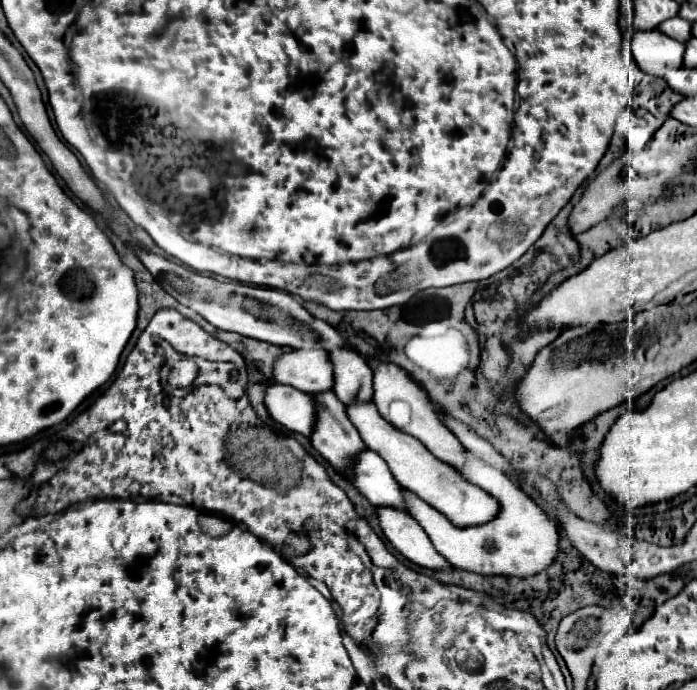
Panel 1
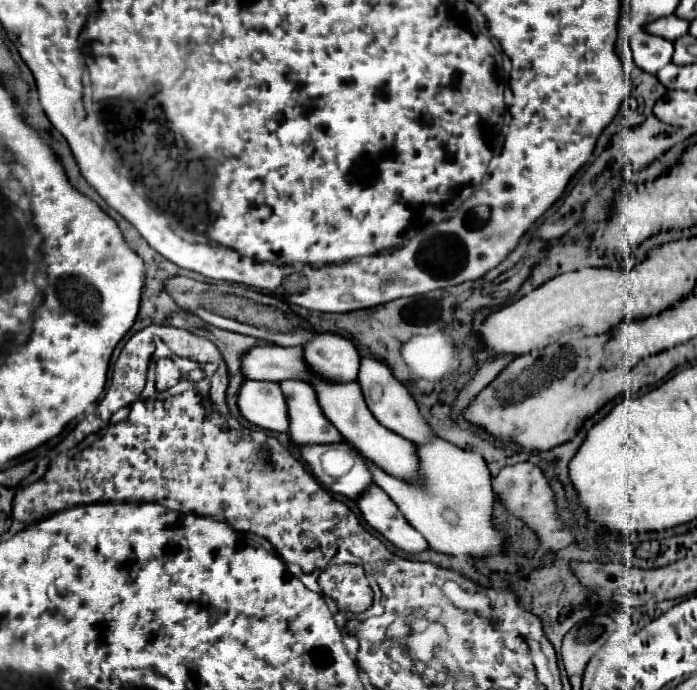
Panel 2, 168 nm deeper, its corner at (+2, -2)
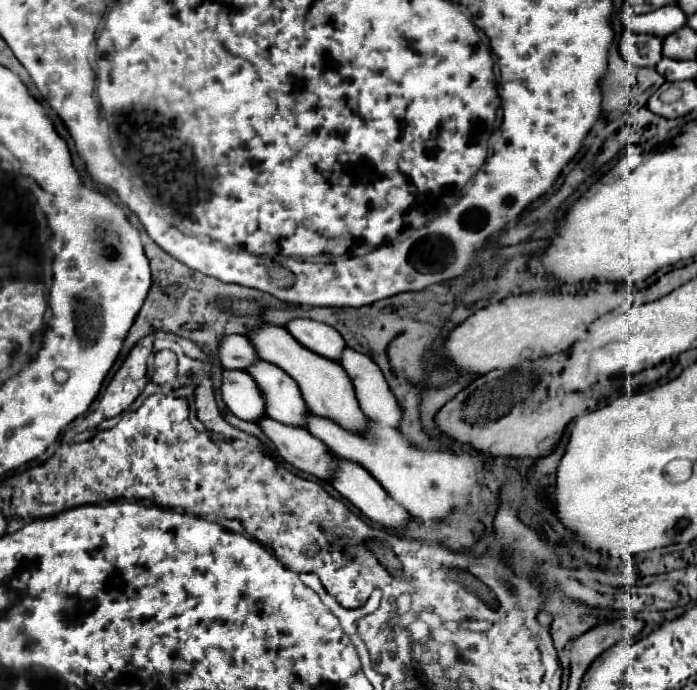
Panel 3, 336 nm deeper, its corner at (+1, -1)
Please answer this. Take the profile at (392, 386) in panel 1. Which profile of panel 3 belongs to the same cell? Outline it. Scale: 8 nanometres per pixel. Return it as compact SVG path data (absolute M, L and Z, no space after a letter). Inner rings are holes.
M352 348L344 350L340 364L352 378L352 384L356 388L356 398L360 402L362 412L374 422L400 428L402 408L394 392L388 388L388 382L380 366L370 356L360 354Z

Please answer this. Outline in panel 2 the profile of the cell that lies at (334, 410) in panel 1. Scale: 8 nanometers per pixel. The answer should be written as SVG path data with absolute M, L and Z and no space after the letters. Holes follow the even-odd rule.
M297 379L279 383L289 405L289 437L295 443L339 443L341 433L325 419L315 389Z

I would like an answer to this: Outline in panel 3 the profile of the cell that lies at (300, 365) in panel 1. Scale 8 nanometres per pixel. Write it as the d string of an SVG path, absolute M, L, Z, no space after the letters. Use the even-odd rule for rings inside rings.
M230 336L222 342L220 362L226 370L248 370L254 362L258 362L258 352L246 336Z

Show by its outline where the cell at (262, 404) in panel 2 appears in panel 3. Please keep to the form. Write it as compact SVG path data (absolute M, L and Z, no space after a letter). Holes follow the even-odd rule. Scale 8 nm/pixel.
M224 370L222 398L228 410L246 422L258 422L266 418L264 394L248 372Z

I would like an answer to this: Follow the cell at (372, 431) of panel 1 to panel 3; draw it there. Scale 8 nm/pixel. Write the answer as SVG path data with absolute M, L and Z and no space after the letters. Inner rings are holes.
M264 324L262 328L254 330L254 334L248 334L250 342L254 342L254 346L258 346L258 356L270 364L276 364L278 368L282 368L288 376L292 376L300 390L302 396L306 398L306 404L310 406L312 414L318 414L320 418L328 418L332 422L336 422L338 426L352 430L354 434L366 434L370 430L370 420L366 418L366 414L362 414L356 394L354 394L354 386L346 374L346 370L332 360L326 360L306 348L302 348L294 336L280 326L272 326L272 324Z

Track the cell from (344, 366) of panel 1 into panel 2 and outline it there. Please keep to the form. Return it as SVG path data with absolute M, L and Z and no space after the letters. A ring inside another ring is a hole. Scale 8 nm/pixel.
M313 333L313 335L309 335L309 339L305 339L305 343L303 343L303 355L307 357L307 365L313 367L313 371L317 375L321 375L323 379L329 379L335 383L347 383L347 381L357 379L357 369L359 369L361 357L359 357L355 345L337 333Z

